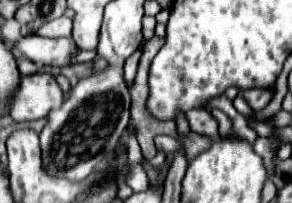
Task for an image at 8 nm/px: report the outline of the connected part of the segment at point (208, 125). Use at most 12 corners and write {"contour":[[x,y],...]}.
{"contour":[[192,109],[186,119],[194,133],[218,137],[218,123],[206,109]]}

